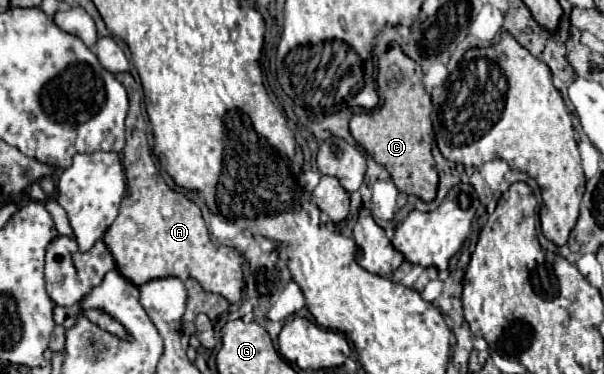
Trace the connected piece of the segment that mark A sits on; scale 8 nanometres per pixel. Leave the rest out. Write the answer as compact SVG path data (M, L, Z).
M118 73L116 79L126 87L130 99L126 117L126 147L122 151L122 163L130 193L122 199L118 217L104 233L104 243L112 251L118 263L118 271L134 285L144 285L160 277L186 279L190 275L198 279L198 283L202 283L206 291L218 293L230 303L238 303L244 287L242 255L234 247L214 245L202 221L200 207L194 205L184 193L174 191L166 185L152 161L148 147L146 121L140 111L142 87L130 73Z

